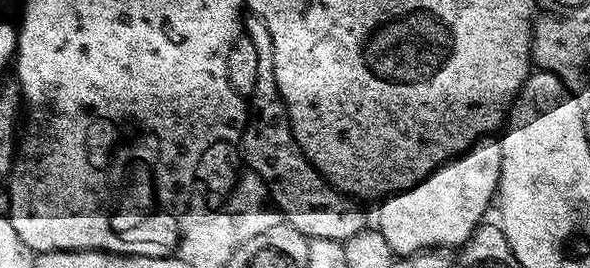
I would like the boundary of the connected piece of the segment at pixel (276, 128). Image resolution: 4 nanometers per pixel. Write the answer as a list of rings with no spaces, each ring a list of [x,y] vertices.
[[[247,16],[244,33],[252,39],[257,56],[256,91],[248,98],[248,120],[240,138],[245,164],[247,161],[250,164],[247,166],[266,182],[271,202],[282,212],[285,224],[303,233],[307,239],[336,239],[345,243],[352,235],[367,228],[366,213],[355,198],[335,189],[296,143],[280,87],[276,87],[272,34],[264,27],[264,19]]]

